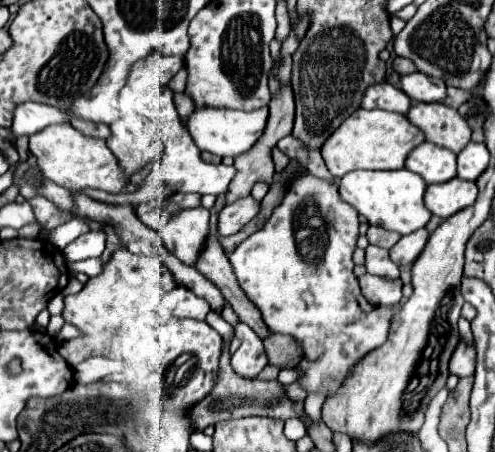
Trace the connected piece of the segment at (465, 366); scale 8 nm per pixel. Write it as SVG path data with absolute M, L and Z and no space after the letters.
M461 340L461 344L457 344L451 360L449 360L449 372L463 378L463 376L473 376L475 372L475 348L473 344L465 344Z

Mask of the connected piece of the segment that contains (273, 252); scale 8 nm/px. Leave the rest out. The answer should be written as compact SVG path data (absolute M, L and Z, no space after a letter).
M299 172L289 180L287 188L289 190L285 192L283 202L273 210L265 226L243 240L229 256L229 262L241 290L261 310L267 330L291 334L303 344L303 388L307 392L325 390L331 396L337 392L351 366L387 340L391 318L397 314L397 310L401 310L401 304L373 306L361 294L359 282L353 274L353 252L359 238L359 214L341 200L337 186L313 176L311 172Z

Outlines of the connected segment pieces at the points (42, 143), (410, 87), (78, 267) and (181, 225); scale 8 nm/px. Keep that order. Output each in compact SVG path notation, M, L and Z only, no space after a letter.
M71 124L49 126L33 134L29 138L29 152L37 158L37 166L41 168L45 178L57 182L63 188L69 188L71 192L91 188L109 194L119 194L125 188L123 170L113 152L107 148L107 144L103 140L83 136Z
M411 72L399 78L401 90L413 100L413 102L441 102L445 98L445 82L439 78L425 76L421 72Z
M87 258L87 260L79 260L79 262L69 262L69 270L71 272L83 272L89 278L93 278L97 272L101 272L101 258Z
M203 206L183 208L183 212L175 212L161 230L167 250L189 266L195 266L207 234L209 210L205 210Z

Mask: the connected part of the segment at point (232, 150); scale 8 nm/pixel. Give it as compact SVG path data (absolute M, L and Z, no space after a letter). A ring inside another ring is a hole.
M203 108L203 110L193 110L189 118L189 134L195 140L195 144L201 150L213 152L217 156L239 156L253 148L253 144L261 138L265 124L267 124L267 108L259 110L227 110L227 108Z

